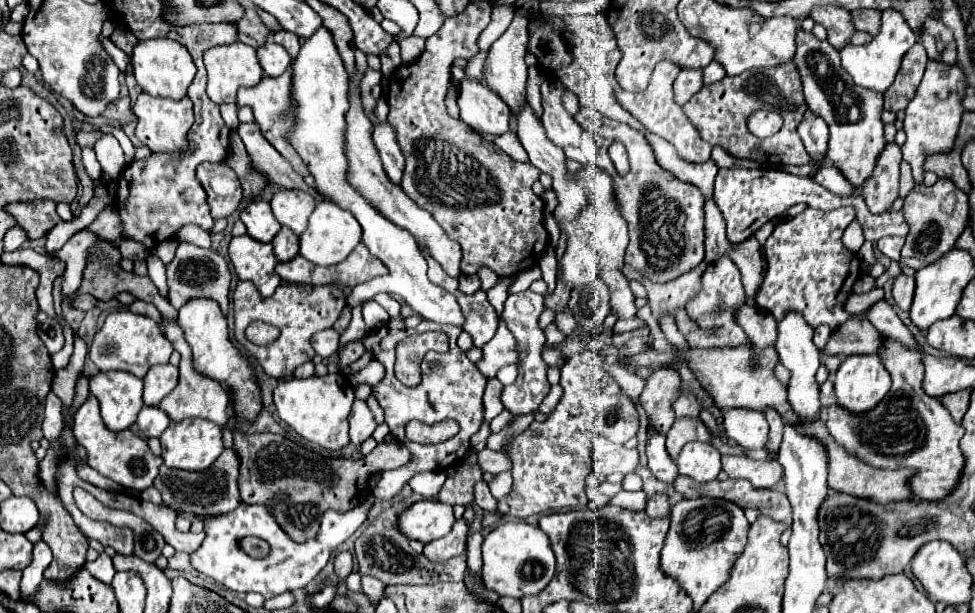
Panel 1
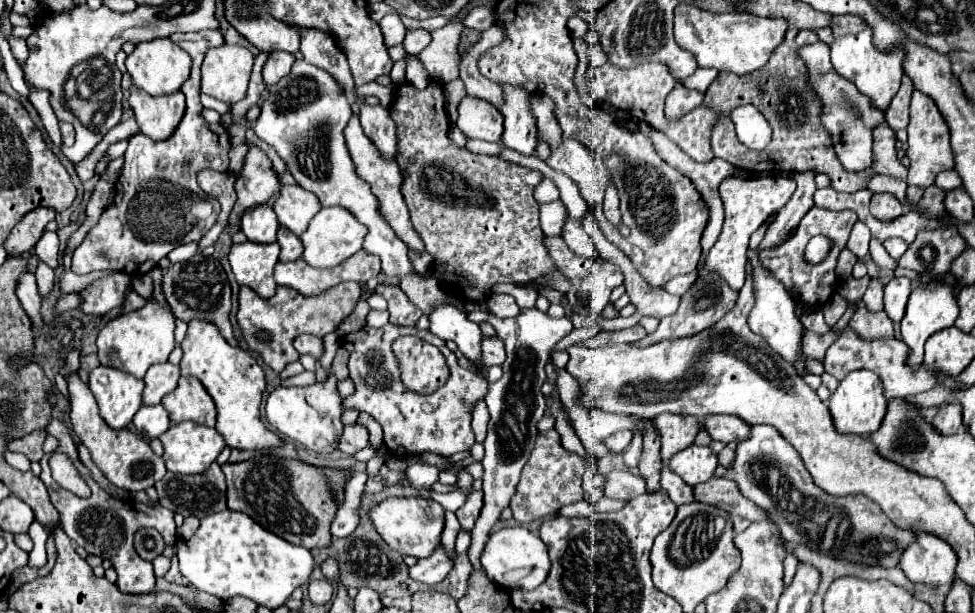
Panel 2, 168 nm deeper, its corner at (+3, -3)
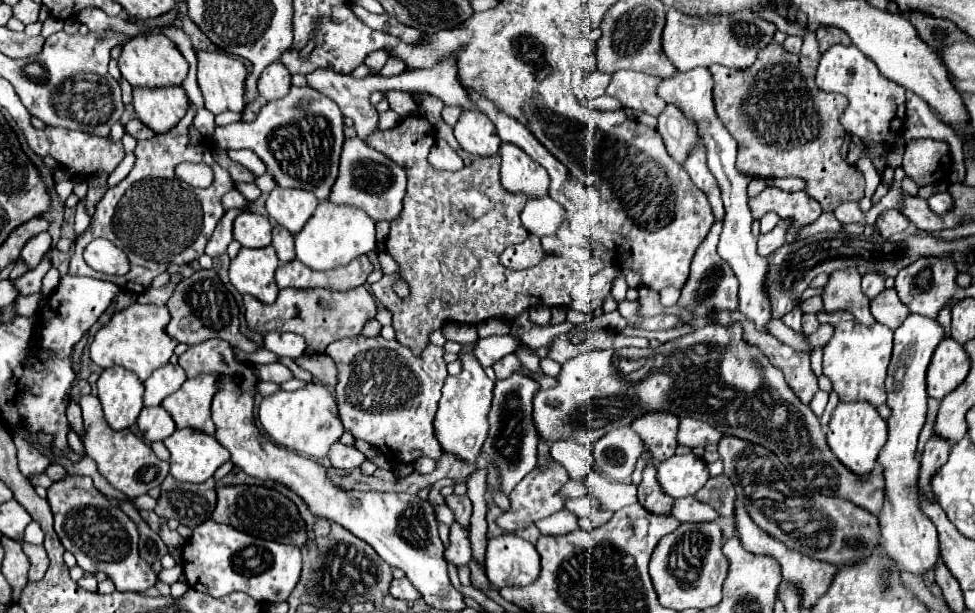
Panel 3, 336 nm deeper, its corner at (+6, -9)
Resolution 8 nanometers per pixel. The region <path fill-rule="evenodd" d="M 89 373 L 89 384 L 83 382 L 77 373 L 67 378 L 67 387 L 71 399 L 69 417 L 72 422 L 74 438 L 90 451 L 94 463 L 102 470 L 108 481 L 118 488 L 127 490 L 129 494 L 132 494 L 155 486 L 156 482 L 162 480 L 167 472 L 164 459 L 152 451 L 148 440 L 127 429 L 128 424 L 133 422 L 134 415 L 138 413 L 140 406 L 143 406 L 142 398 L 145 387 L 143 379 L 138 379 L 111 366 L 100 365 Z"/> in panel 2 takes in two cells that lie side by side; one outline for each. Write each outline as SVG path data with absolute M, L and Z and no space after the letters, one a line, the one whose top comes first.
M100 365L89 373L89 388L96 398L102 419L113 430L127 428L128 424L133 422L134 415L138 413L140 406L143 406L145 387L143 379L111 366Z
M74 373L67 378L67 387L71 399L69 417L72 422L74 438L90 451L94 463L102 470L108 481L118 488L127 490L129 494L132 494L155 486L156 482L162 480L167 472L164 459L152 451L149 441L141 435L135 434L127 428L120 430L110 428L102 419L98 403L89 388L89 384L83 382L78 375Z

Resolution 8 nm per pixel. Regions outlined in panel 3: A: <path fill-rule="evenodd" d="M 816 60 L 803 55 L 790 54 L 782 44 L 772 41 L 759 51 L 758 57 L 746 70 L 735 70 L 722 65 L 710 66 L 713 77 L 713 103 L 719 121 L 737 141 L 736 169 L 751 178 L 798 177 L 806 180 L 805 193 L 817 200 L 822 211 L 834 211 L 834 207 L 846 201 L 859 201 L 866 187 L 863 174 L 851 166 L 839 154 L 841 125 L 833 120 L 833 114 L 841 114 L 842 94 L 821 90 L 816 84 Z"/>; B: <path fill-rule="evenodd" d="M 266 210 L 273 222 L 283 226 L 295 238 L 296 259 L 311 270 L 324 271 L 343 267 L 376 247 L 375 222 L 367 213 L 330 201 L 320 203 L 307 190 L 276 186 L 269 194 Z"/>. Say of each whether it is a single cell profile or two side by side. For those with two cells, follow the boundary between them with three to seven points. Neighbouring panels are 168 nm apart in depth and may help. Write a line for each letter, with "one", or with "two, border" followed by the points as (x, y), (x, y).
A: one
B: two, border (319, 202), (312, 215), (294, 235)

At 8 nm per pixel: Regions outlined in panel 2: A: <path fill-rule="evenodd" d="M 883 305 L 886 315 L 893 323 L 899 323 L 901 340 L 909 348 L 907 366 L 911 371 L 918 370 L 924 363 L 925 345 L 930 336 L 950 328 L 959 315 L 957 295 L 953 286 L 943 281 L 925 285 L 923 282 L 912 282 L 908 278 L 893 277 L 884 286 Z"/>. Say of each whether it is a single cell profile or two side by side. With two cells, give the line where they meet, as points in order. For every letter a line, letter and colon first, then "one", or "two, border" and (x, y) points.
A: two, border (914, 282), (910, 286), (910, 295), (899, 323)

